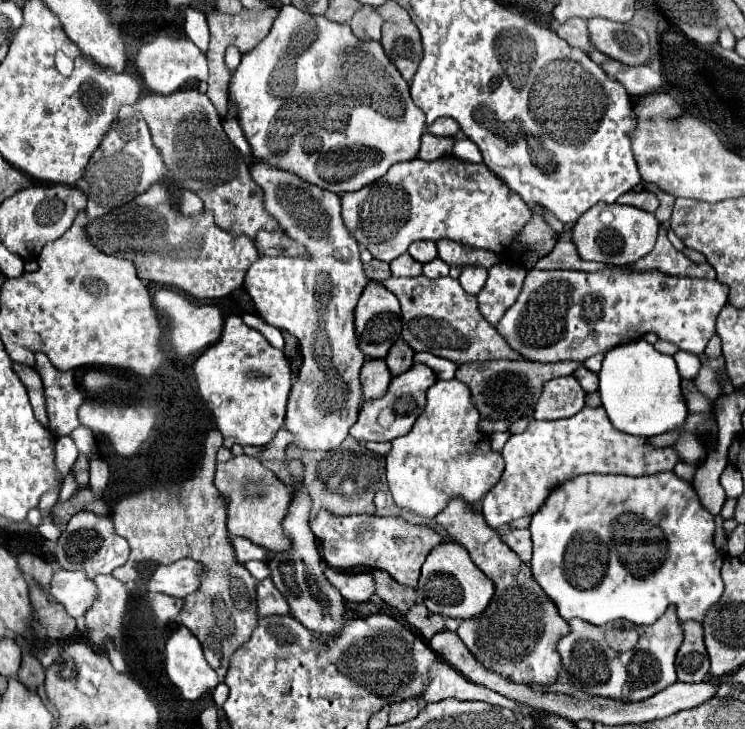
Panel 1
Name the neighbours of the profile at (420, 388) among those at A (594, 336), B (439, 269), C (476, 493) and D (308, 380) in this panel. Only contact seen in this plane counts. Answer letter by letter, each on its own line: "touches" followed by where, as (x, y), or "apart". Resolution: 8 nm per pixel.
A: apart
B: apart
C: touches (419, 415)
D: touches (356, 420)

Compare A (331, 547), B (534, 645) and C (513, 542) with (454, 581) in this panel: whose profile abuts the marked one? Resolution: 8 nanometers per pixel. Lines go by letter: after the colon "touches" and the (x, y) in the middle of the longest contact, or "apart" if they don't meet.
A: touches (425, 559)
B: touches (481, 572)
C: apart

